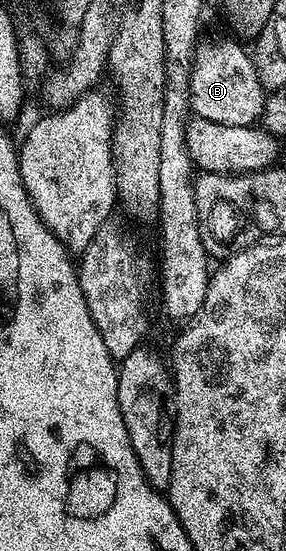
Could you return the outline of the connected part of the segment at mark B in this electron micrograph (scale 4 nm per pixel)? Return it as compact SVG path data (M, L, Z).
M239 41L208 42L197 45L192 60L192 74L188 77L188 93L190 95L190 110L197 118L214 120L216 124L231 126L253 125L263 115L266 91L258 80L258 72L252 63L252 55L247 49L239 46Z

